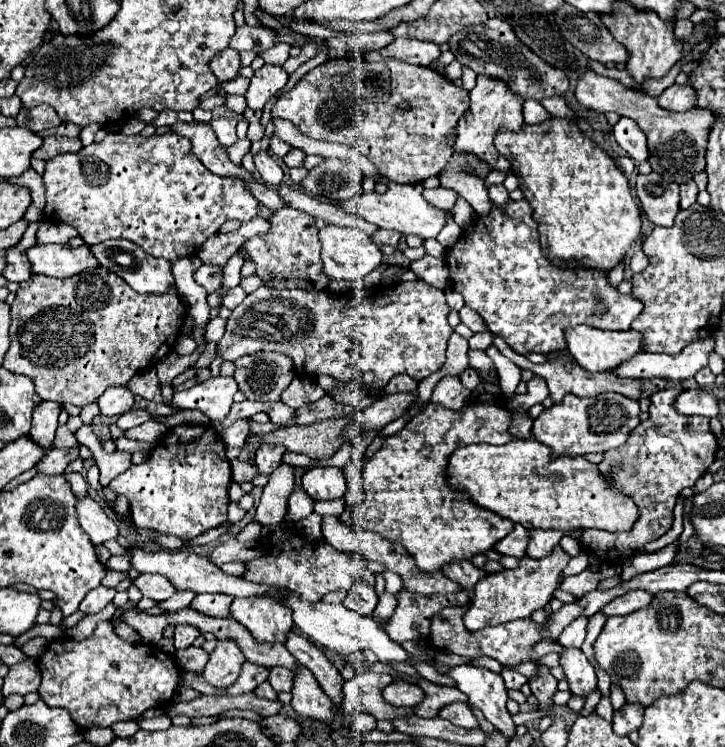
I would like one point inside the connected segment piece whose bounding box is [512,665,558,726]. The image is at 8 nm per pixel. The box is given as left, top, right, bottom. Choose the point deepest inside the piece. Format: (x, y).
(543, 687)

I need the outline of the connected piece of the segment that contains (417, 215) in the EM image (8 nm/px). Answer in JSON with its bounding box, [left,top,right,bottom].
[336,183,446,239]

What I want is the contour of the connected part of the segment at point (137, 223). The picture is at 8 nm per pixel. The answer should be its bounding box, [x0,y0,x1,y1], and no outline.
[44,133,258,261]

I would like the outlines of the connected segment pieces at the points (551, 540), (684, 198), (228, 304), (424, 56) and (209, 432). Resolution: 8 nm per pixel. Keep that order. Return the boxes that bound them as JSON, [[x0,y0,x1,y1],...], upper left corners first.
[[526,529,564,557],[680,181,698,209],[222,285,246,311],[364,37,440,67],[110,425,232,539]]

